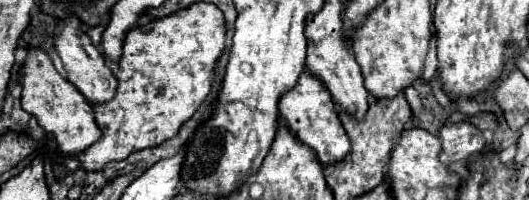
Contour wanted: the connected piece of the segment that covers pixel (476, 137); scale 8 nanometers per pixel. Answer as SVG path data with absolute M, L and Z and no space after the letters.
M468 120L456 122L452 126L444 126L440 130L440 140L442 140L440 160L448 164L456 160L468 160L486 146L482 130Z

